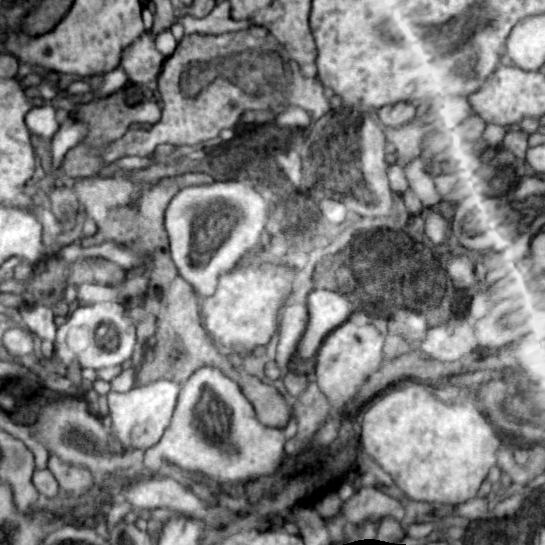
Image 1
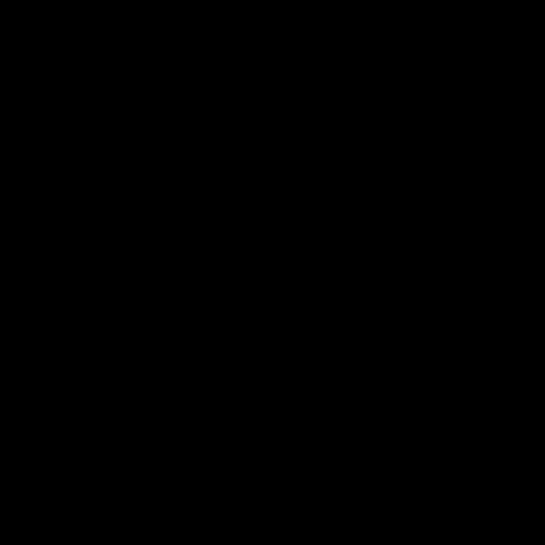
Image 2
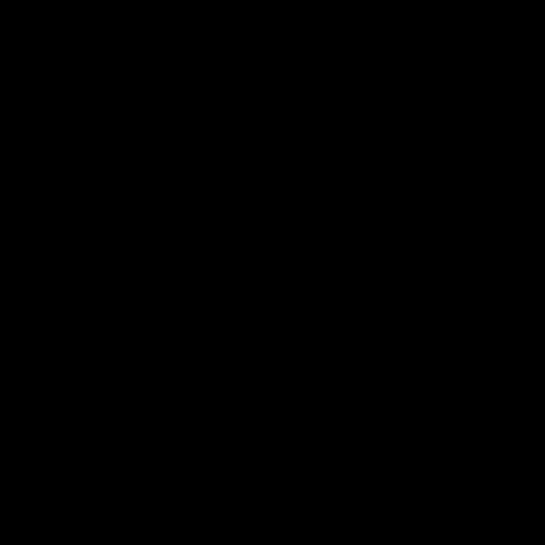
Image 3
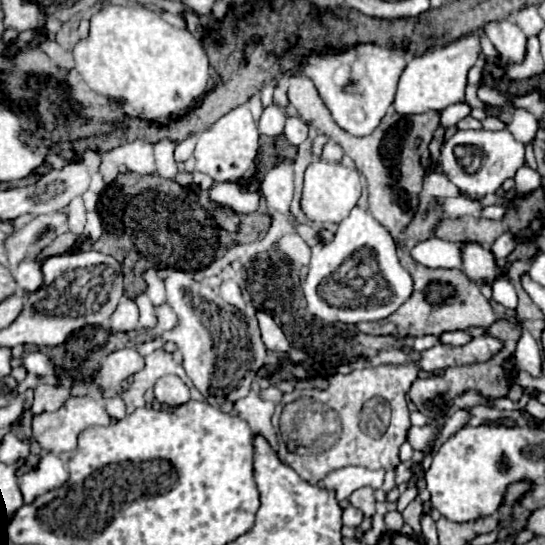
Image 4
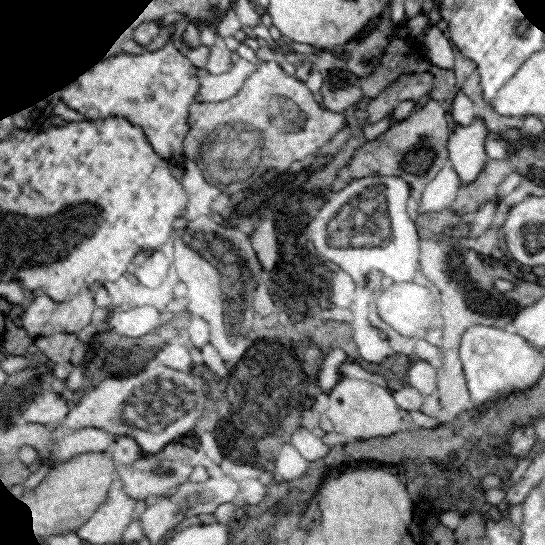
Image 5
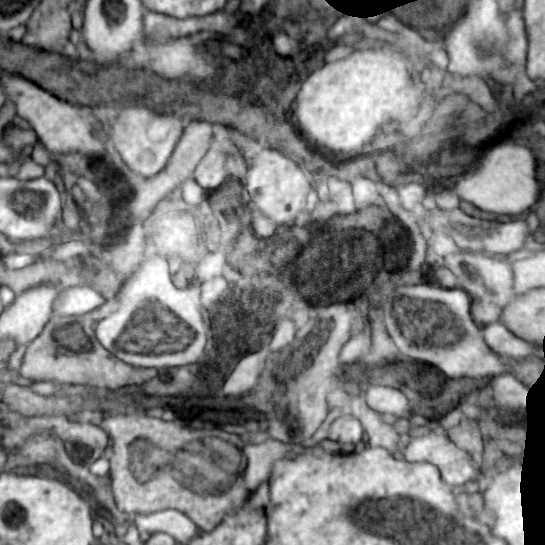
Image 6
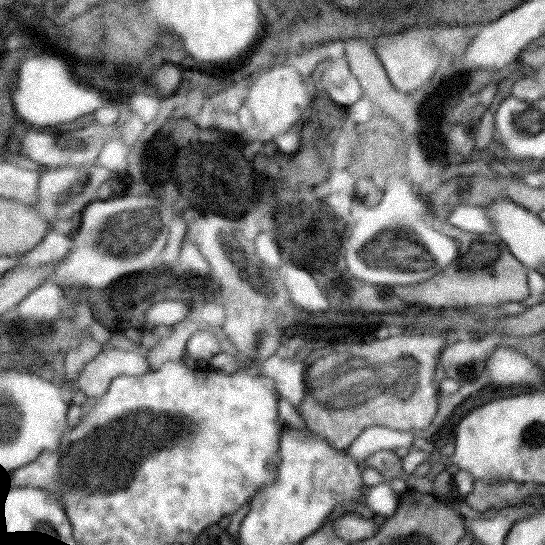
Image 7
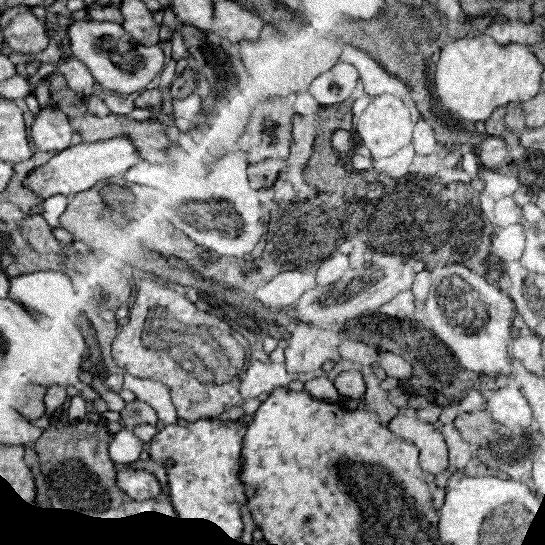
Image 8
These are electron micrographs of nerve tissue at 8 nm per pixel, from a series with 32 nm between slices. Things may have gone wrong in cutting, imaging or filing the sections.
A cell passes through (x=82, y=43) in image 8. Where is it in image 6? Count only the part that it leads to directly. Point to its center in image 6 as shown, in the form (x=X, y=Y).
(x=28, y=210)

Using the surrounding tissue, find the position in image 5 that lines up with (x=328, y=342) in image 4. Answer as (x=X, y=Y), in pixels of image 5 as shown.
(x=302, y=198)

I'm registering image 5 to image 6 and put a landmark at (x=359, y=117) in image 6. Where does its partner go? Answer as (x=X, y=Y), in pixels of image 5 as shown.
(x=346, y=516)

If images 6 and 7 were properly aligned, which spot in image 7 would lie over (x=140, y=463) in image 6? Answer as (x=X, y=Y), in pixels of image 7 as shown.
(x=408, y=381)

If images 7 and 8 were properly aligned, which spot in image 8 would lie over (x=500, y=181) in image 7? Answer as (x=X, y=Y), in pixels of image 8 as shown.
(x=132, y=126)

